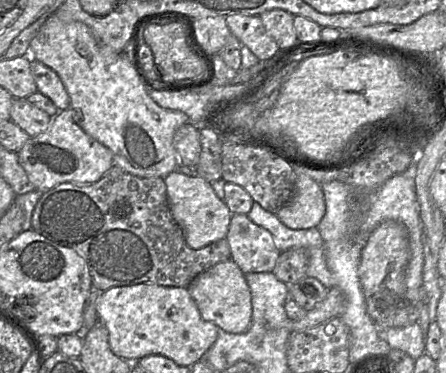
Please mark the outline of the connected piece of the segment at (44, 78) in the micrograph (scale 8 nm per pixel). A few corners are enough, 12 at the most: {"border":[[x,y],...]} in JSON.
{"border":[[31,57],[38,92],[58,110],[68,109],[70,97],[58,74]]}

